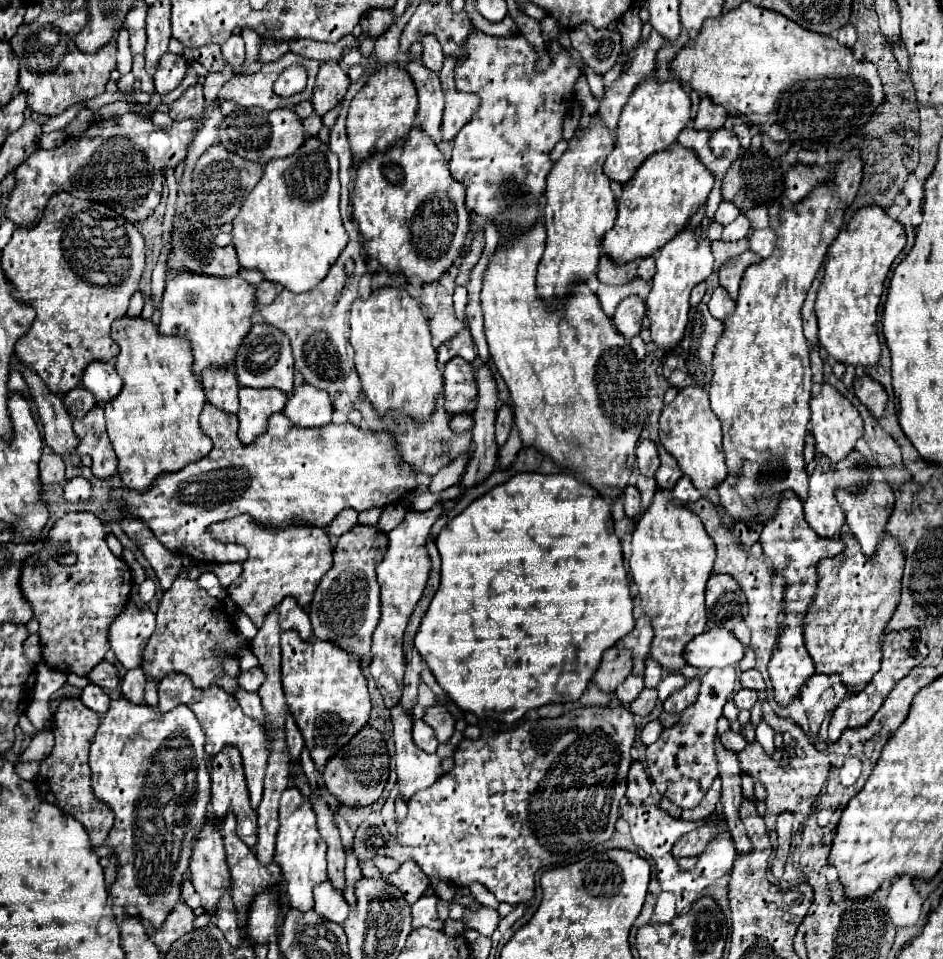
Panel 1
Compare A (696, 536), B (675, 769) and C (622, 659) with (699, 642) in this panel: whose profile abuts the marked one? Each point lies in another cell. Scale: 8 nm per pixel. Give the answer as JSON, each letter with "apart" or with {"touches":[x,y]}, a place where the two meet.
{"A":{"touches":[688,643]},"B":{"touches":[721,668]},"C":"apart"}

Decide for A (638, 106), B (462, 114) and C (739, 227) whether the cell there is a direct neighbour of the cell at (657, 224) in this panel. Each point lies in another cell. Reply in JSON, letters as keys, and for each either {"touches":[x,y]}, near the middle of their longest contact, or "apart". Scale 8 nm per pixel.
{"A":{"touches":[645,159]},"B":"apart","C":"apart"}

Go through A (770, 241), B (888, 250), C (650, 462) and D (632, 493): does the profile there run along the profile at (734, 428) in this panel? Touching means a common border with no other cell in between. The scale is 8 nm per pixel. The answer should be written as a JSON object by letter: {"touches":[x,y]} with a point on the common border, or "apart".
{"A":{"touches":[775,247]},"B":{"touches":[832,240]},"C":"apart","D":"apart"}

